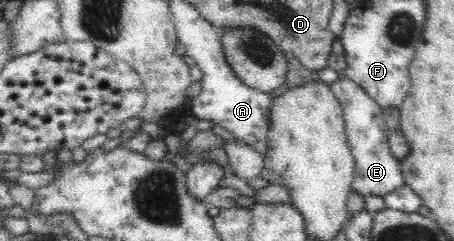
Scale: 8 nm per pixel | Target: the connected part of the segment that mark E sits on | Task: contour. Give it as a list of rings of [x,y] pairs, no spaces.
[[[348,77],[338,79],[328,85],[335,98],[340,102],[345,123],[347,144],[355,161],[351,190],[362,196],[384,196],[398,186],[405,184],[400,164],[391,154],[389,130],[386,127],[383,111],[363,92],[362,87]]]

